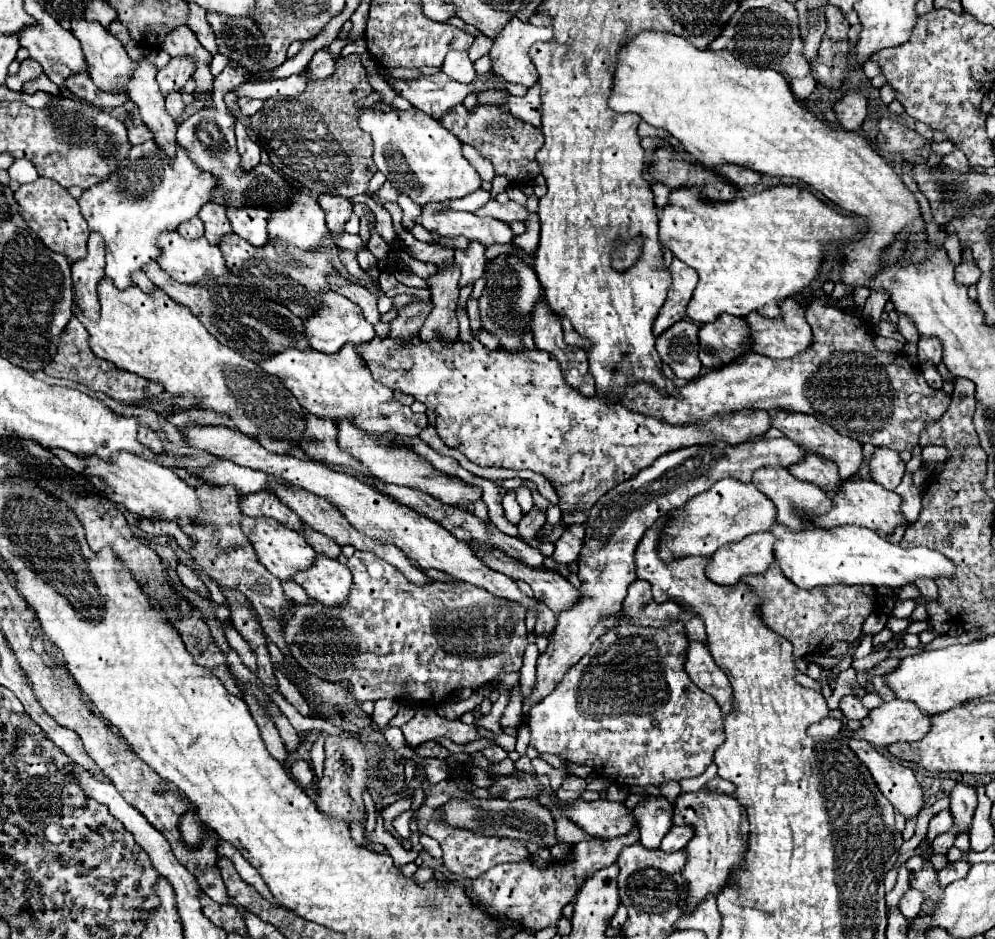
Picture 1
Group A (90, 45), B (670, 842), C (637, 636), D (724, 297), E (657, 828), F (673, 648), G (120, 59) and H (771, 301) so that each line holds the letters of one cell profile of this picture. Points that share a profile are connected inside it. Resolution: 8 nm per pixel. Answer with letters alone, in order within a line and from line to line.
A G
B
C F
D H
E

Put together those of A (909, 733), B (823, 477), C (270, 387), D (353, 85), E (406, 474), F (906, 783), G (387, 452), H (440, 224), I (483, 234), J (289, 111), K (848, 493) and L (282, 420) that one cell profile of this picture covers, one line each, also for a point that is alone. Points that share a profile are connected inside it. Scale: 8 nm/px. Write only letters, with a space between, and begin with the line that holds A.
A
B
C L
D J
E G
F
H I
K

